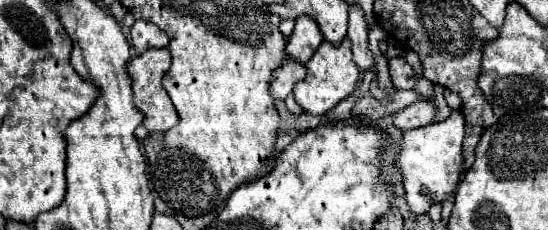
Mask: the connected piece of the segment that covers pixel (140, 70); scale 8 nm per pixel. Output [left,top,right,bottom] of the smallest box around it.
[128,48,178,132]

